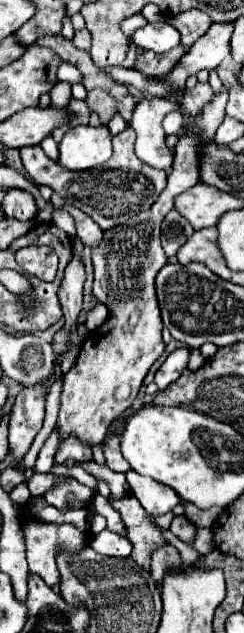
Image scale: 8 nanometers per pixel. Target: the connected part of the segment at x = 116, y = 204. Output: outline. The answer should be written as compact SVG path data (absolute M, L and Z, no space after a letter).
M126 127L120 135L116 135L112 139L114 153L104 163L100 173L92 173L92 169L88 169L88 171L62 169L56 161L52 161L44 155L40 145L22 147L20 157L22 157L26 173L30 175L30 179L38 187L40 185L50 187L68 205L74 205L80 211L84 211L86 215L90 215L92 221L98 223L102 231L108 231L108 229L114 229L116 225L122 225L124 221L128 221L136 213L150 209L152 203L156 201L156 197L162 193L162 189L166 185L166 173L164 171L152 169L150 165L142 163L134 155L134 139L136 139L136 133L130 127Z

